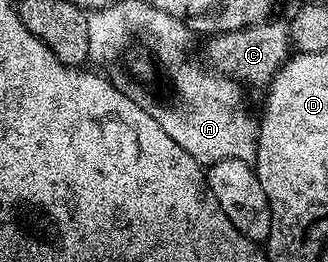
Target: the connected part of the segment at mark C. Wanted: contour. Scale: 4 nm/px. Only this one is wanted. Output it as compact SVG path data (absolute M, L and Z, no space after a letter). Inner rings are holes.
M268 18L261 24L254 24L236 32L221 32L210 37L207 44L206 63L216 73L238 81L240 85L248 88L262 89L271 83L279 67L287 61L292 51L291 39L287 33L287 25L281 19ZM211 64L212 66L211 66ZM248 84L248 86L247 86Z

